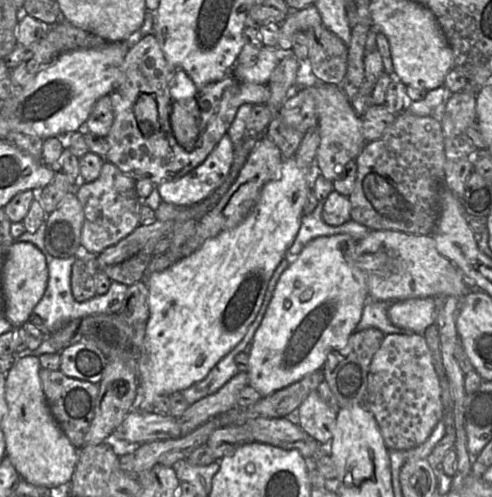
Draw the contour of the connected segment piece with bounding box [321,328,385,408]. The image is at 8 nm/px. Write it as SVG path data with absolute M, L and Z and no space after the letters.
M377 328L354 331L343 348L329 354L321 370L324 381L329 385L341 408L365 405L369 367L373 356L381 346L384 336L385 334Z

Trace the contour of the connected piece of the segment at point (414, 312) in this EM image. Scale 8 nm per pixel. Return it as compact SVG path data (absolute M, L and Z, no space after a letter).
M411 298L395 301L388 307L388 317L392 324L406 332L423 334L435 323L437 298Z

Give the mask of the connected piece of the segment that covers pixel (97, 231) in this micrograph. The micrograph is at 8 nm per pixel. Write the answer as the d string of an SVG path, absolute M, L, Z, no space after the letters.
M104 161L97 179L83 183L76 196L83 209L80 245L88 252L99 254L132 233L139 225L140 208L144 201L137 195L136 179L123 173L114 164Z

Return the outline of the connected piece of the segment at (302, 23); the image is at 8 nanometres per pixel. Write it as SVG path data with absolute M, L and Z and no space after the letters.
M314 5L302 10L290 11L287 17L279 24L279 40L276 47L282 51L290 51L295 33L304 33L309 28L321 24L322 19Z

